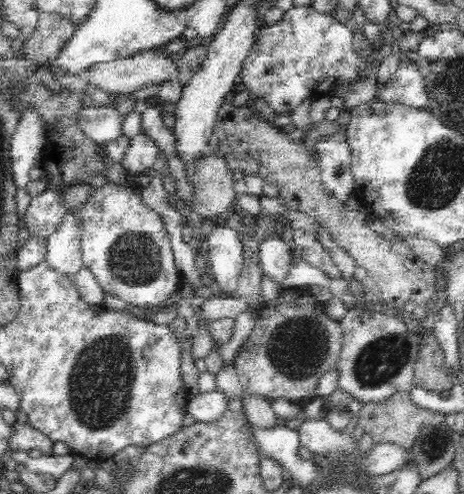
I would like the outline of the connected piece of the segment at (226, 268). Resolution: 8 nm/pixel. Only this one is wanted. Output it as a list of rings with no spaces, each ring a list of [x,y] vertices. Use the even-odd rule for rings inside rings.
[[[210,224],[206,228],[208,240],[208,264],[214,272],[216,284],[226,296],[232,296],[240,284],[240,272],[244,268],[244,244],[242,234],[228,226]]]

